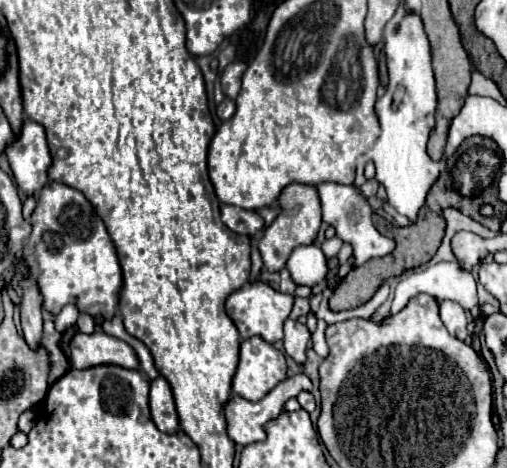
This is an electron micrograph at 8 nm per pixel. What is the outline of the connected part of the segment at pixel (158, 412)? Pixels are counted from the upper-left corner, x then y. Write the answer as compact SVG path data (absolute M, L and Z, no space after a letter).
M163 376L151 380L149 398L151 398L151 416L155 426L167 434L179 432L179 416L175 410L173 392L169 382Z

